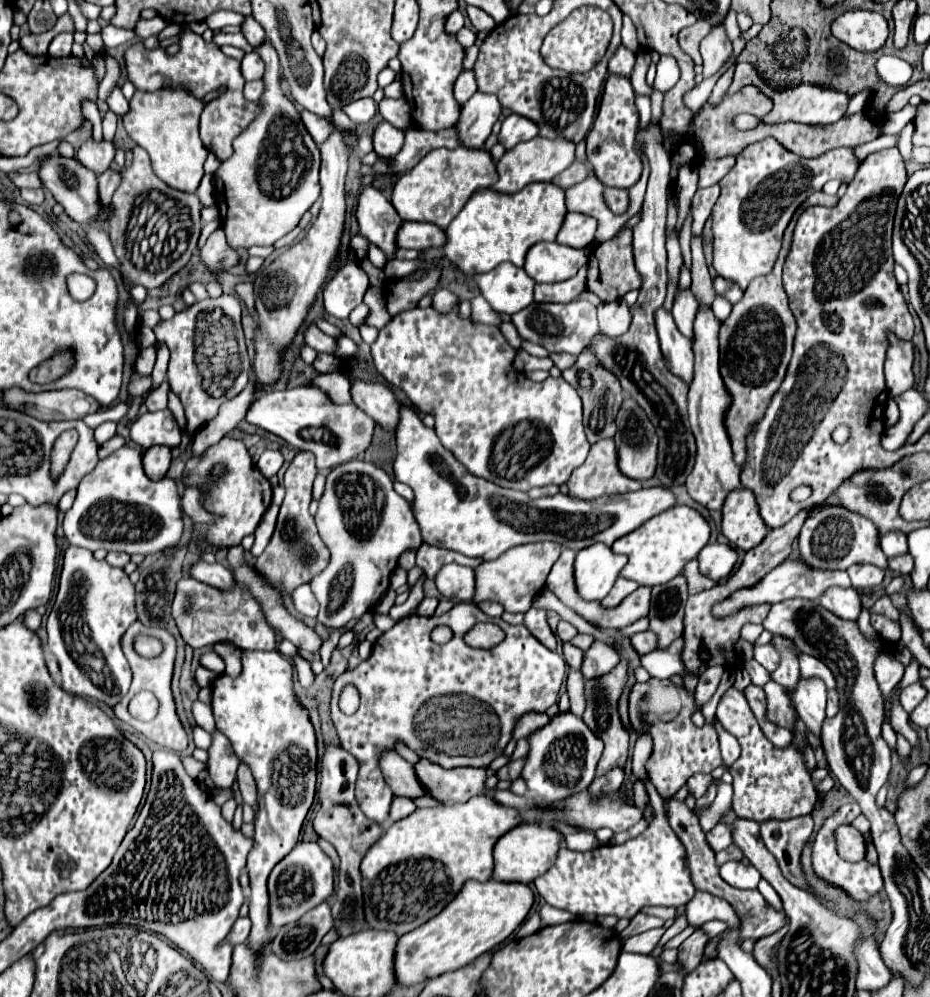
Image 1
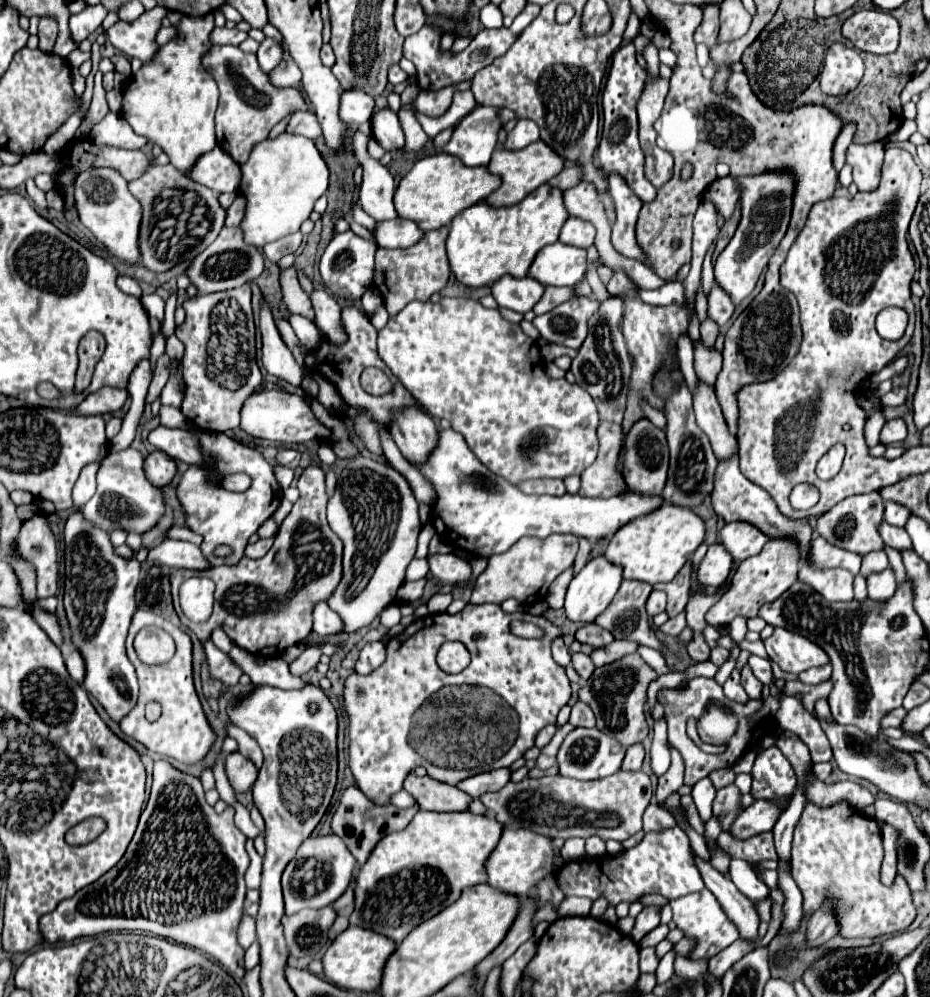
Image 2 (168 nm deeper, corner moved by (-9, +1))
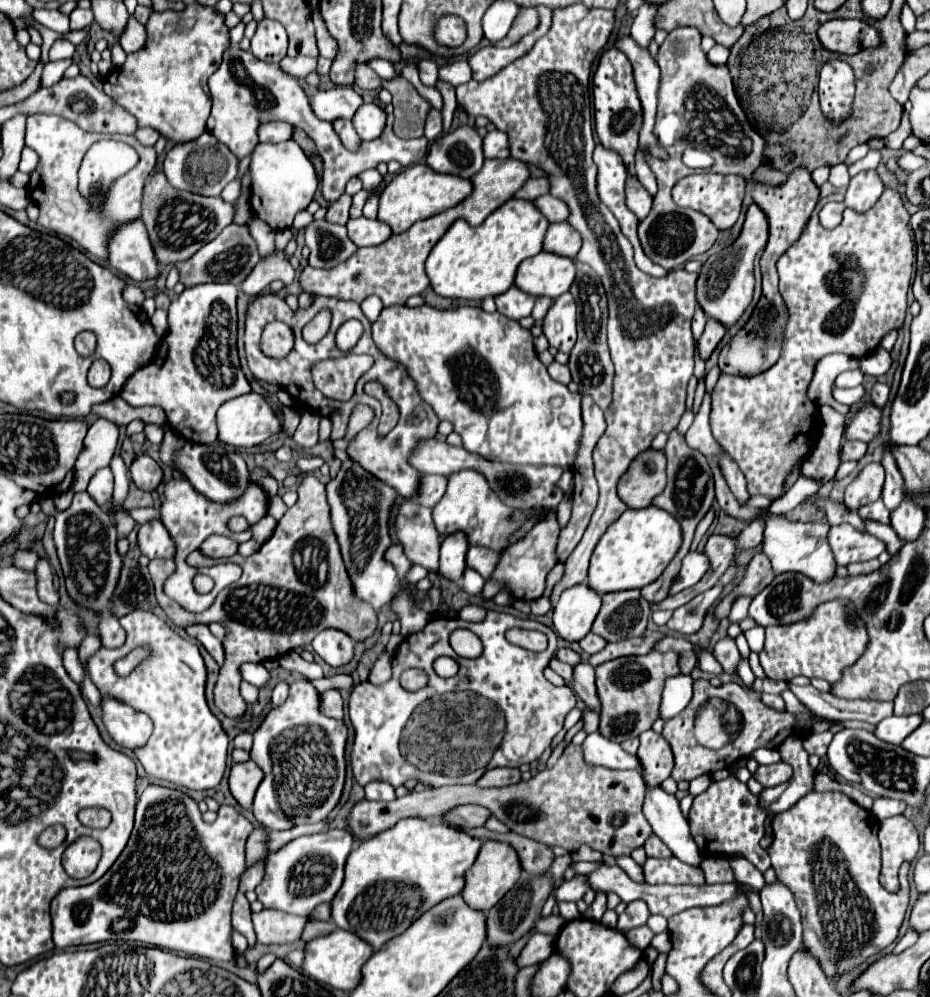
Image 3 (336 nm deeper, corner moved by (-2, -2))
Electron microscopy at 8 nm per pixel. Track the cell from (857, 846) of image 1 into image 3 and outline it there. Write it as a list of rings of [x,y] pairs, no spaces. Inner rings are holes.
[[[809,793],[801,797],[791,809],[779,813],[779,817],[773,819],[775,839],[767,849],[771,855],[773,869],[779,881],[791,889],[795,903],[801,911],[805,951],[809,951],[819,961],[823,973],[831,981],[837,981],[843,973],[859,967],[869,957],[889,947],[899,935],[899,927],[903,923],[909,905],[909,862],[902,863],[899,869],[898,892],[889,893],[879,883],[881,847],[877,831],[879,831],[879,819],[871,811],[855,805],[855,801],[851,801],[847,795],[841,793]],[[847,875],[851,877],[851,883],[845,881]],[[855,889],[859,893],[855,893]]]

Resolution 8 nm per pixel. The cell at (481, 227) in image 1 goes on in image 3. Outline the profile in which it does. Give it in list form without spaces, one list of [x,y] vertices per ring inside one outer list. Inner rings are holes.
[[[509,199],[479,227],[469,227],[463,219],[459,219],[431,249],[425,261],[425,273],[431,281],[431,289],[439,297],[463,301],[483,301],[485,297],[505,293],[513,285],[519,263],[543,249],[547,227],[549,221],[539,215],[539,209],[535,209],[531,201],[519,199]]]

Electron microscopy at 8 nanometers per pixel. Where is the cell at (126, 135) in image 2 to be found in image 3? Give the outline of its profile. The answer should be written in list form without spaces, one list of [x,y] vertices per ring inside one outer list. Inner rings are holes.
[[[143,127],[143,129],[137,129],[135,137],[137,137],[139,141],[143,141],[143,145],[155,145],[161,135],[159,135],[155,129],[151,129],[151,127]]]

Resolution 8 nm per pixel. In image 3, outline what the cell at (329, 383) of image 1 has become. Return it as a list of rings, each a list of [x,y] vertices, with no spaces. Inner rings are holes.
[[[424,475],[421,478],[419,493],[415,498],[416,503],[433,508],[443,497],[445,489],[447,489],[447,477],[443,477],[443,475]]]

